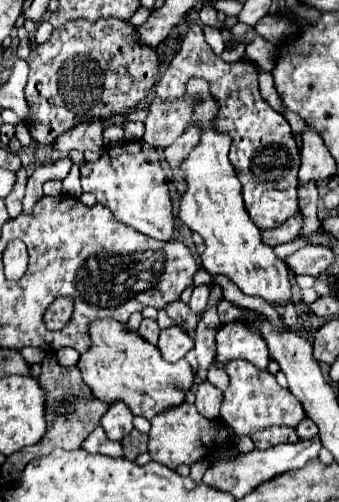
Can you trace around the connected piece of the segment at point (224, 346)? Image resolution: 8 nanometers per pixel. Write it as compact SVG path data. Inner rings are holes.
M240 322L224 324L216 334L216 346L218 346L218 354L216 354L218 364L244 358L254 366L258 366L260 370L266 370L270 362L264 338L258 332L242 326Z

